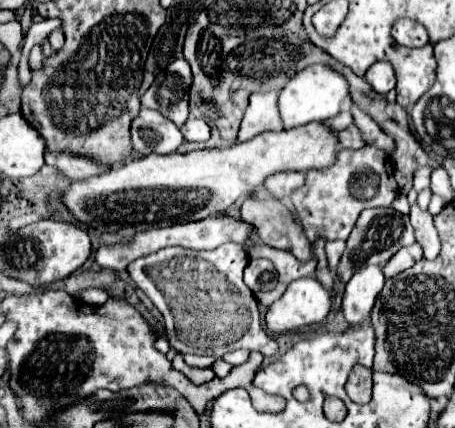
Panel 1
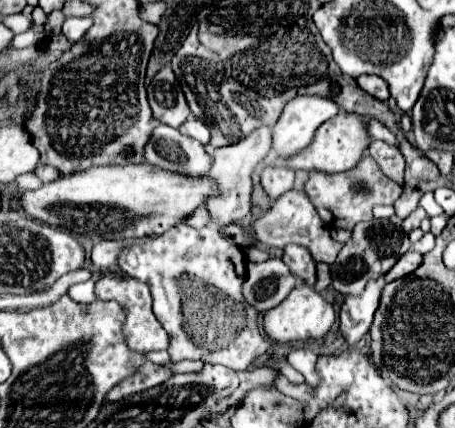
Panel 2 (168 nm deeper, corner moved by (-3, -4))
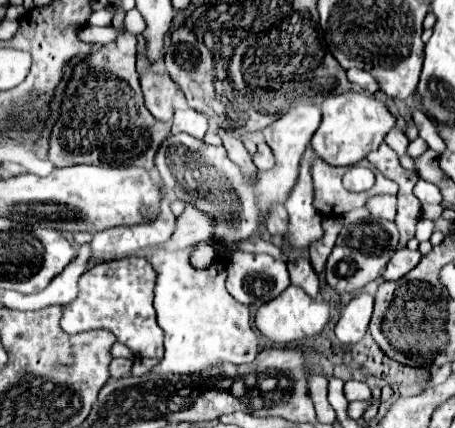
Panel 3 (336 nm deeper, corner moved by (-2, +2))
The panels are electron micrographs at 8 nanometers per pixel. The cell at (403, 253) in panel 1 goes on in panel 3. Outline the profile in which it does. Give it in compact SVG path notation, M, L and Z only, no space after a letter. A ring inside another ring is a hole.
M398 249L398 253L394 253L394 257L390 259L390 265L386 265L382 277L388 281L396 281L400 277L404 277L410 269L414 269L420 261L420 251L412 251L412 249Z

